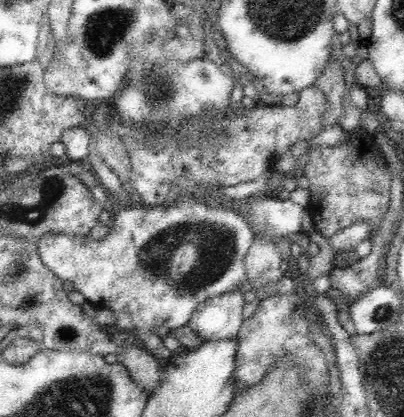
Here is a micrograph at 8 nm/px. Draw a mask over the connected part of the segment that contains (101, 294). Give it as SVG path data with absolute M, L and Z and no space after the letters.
M181 193L181 196L172 201L166 201L162 205L148 206L138 203L135 199L129 205L122 205L113 208L112 216L114 217L114 225L109 229L108 234L100 240L90 240L86 235L71 235L70 233L44 233L37 242L37 248L44 262L58 279L62 281L70 281L72 287L76 291L80 291L85 297L85 301L89 302L100 310L103 308L110 309L115 317L115 327L119 331L128 331L137 329L142 333L153 333L162 328L166 331L175 330L188 323L190 316L196 310L198 305L210 298L220 296L226 292L236 292L244 290L247 273L245 272L244 258L248 253L249 247L255 238L252 231L252 222L248 221L248 216L244 212L238 211L235 207L226 206L220 202L211 203L197 194Z

